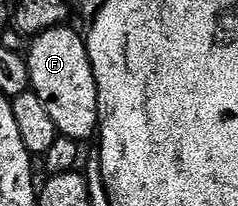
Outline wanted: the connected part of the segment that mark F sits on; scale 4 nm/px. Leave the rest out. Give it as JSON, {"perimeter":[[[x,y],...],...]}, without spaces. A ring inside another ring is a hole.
{"perimeter":[[[59,26],[39,32],[29,41],[30,52],[27,51],[25,57],[30,71],[30,87],[40,102],[44,102],[59,133],[85,142],[98,130],[98,87],[83,33],[70,27]]]}

